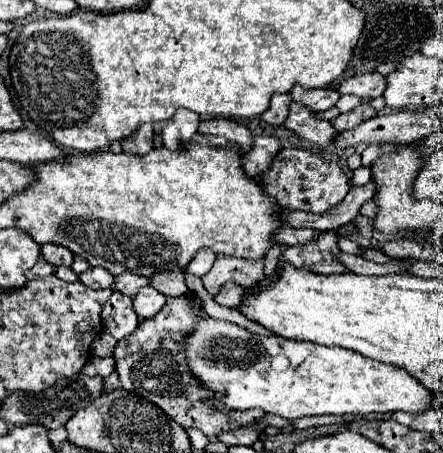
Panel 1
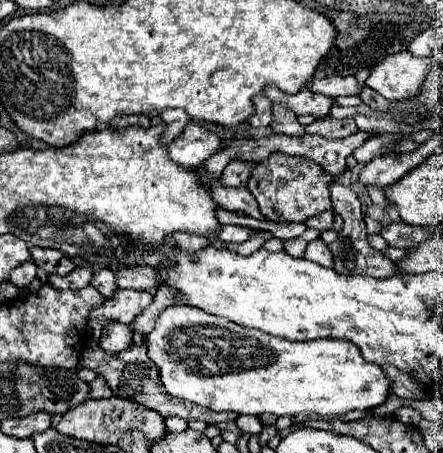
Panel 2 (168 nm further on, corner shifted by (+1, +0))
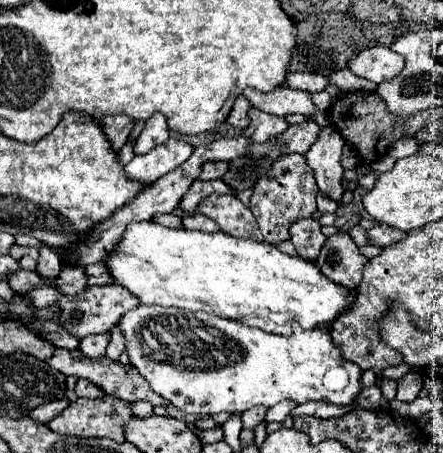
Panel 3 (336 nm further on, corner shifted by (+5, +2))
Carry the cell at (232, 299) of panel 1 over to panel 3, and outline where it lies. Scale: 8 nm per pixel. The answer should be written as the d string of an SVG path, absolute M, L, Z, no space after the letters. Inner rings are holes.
M114 327L112 331L110 331L110 343L108 343L108 347L106 347L106 357L108 359L118 359L120 355L122 355L122 351L124 351L124 341L122 341L122 333L118 333L118 329Z

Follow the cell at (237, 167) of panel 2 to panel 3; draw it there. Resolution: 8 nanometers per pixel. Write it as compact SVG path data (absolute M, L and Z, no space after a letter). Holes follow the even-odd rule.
M206 161L206 163L200 167L200 175L198 175L198 177L200 177L202 181L208 181L208 179L220 179L222 173L226 173L226 163L222 163L222 161L216 161L216 163Z

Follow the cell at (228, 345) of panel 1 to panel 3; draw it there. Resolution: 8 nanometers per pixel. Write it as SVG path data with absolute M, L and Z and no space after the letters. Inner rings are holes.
M138 305L130 309L120 317L118 329L126 339L124 351L128 353L130 365L140 371L150 389L176 409L192 415L214 415L222 411L244 413L254 405L274 407L284 399L292 399L296 403L324 399L334 405L350 405L362 389L362 371L358 371L358 365L342 359L330 341L330 333L324 329L298 329L284 337L202 311L190 313L184 309L158 305Z

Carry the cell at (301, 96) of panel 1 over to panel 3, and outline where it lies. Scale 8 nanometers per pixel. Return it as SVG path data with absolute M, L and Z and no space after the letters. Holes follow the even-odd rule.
M276 87L274 91L262 93L256 89L244 89L242 95L252 103L252 107L262 109L264 113L286 117L290 113L302 113L302 115L314 115L314 121L320 127L330 127L330 121L326 121L326 111L320 111L312 99L310 93L294 91L290 87Z

